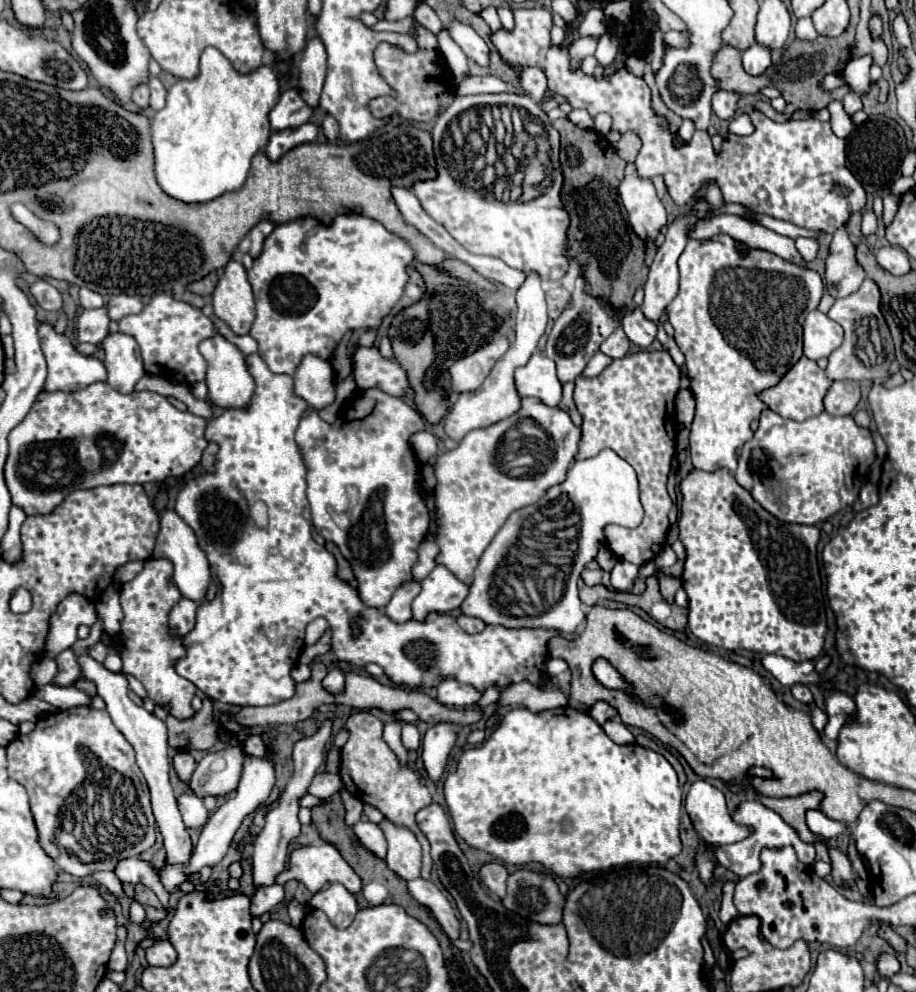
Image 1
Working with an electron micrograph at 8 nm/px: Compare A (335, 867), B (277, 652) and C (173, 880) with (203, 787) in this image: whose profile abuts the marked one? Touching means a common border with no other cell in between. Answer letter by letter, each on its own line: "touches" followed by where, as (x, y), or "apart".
A: apart
B: apart
C: touches (238, 780)

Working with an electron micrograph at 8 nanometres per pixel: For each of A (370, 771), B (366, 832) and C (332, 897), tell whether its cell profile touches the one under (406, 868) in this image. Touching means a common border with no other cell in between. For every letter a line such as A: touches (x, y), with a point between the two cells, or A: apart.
A: touches (415, 838)
B: touches (386, 841)
C: apart

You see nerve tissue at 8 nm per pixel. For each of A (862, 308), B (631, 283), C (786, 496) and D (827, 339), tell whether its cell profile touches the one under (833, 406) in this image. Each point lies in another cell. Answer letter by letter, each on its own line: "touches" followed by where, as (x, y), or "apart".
A: touches (848, 379)
B: apart
C: touches (837, 415)
D: apart

